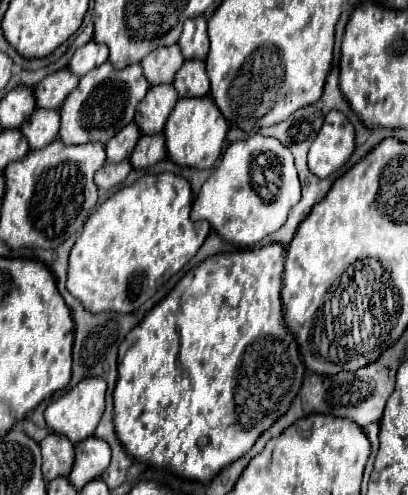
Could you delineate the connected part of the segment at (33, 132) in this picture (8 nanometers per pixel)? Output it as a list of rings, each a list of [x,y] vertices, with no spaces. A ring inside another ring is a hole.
[[[35,109],[33,115],[23,123],[21,131],[29,141],[31,151],[45,147],[51,139],[57,139],[59,135],[59,111],[51,109]]]

